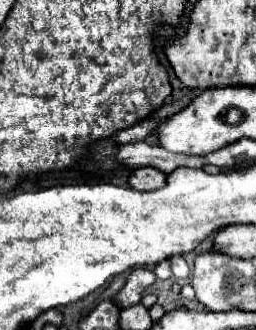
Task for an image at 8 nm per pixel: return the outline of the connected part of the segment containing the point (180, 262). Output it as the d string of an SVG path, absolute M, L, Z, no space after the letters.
M171 257L171 267L173 267L173 275L177 279L187 279L191 275L191 269L189 269L185 257Z

